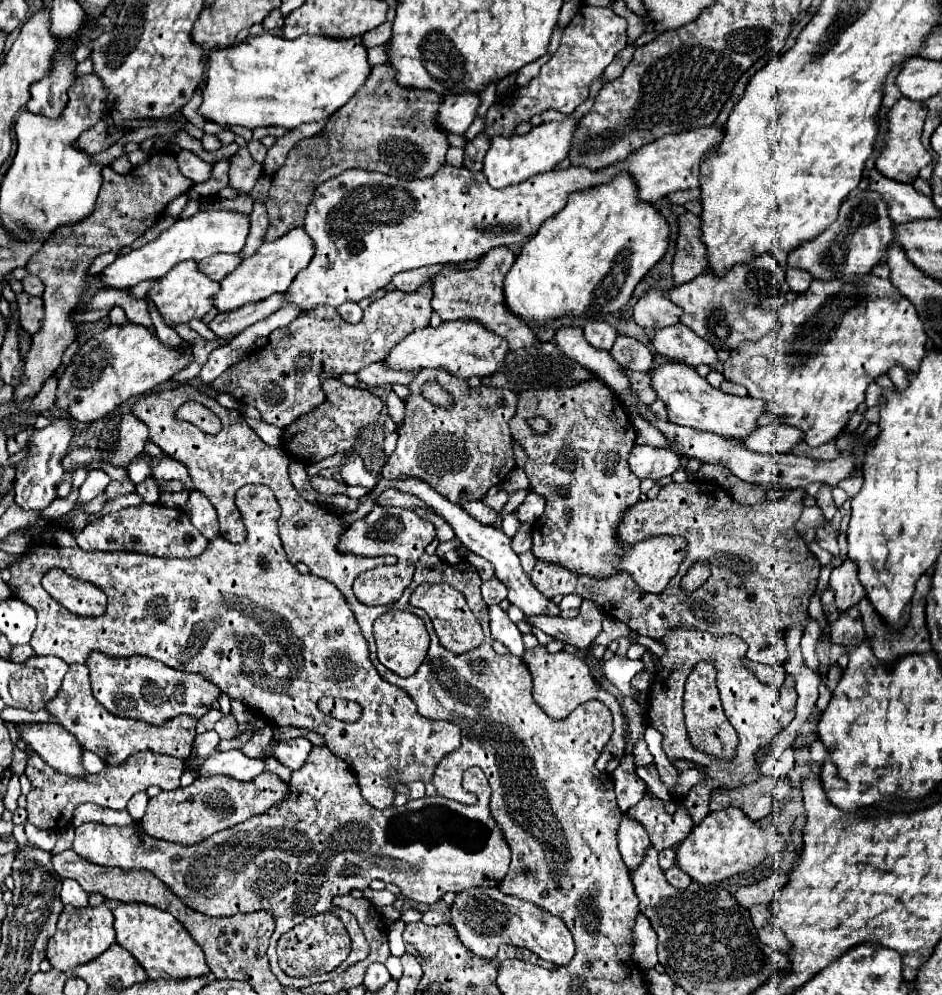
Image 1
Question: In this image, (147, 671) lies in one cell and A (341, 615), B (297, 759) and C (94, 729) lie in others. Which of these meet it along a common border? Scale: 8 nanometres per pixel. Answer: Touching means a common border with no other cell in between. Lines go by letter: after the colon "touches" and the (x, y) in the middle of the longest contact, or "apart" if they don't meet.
A: touches (160, 663)
B: apart
C: touches (129, 718)

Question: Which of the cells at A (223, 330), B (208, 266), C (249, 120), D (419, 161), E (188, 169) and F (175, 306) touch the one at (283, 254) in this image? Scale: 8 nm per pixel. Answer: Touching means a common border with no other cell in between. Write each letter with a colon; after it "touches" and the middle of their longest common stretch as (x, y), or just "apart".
A: touches (250, 302)
B: touches (231, 272)
C: apart
D: touches (282, 235)
E: apart
F: touches (215, 293)

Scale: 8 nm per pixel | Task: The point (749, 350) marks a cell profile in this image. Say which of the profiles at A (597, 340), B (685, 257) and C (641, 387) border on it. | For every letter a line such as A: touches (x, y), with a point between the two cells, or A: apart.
A: apart
B: apart
C: apart

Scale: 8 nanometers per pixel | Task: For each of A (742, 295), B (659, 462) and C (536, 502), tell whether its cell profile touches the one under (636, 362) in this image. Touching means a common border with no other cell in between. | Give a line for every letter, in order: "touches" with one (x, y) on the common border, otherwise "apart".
A: apart
B: apart
C: apart

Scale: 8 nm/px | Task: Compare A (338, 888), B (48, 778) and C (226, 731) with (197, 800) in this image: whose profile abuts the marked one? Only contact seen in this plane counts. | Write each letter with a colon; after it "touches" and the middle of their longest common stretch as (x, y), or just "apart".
A: touches (214, 832)
B: touches (171, 789)
C: apart

